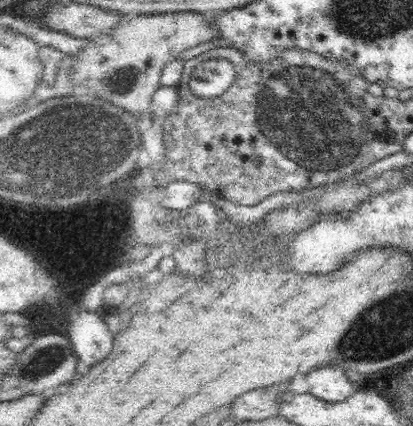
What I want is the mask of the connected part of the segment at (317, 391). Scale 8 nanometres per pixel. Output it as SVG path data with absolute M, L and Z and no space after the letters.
M333 366L313 370L306 380L313 396L331 403L342 402L355 392L344 370Z

